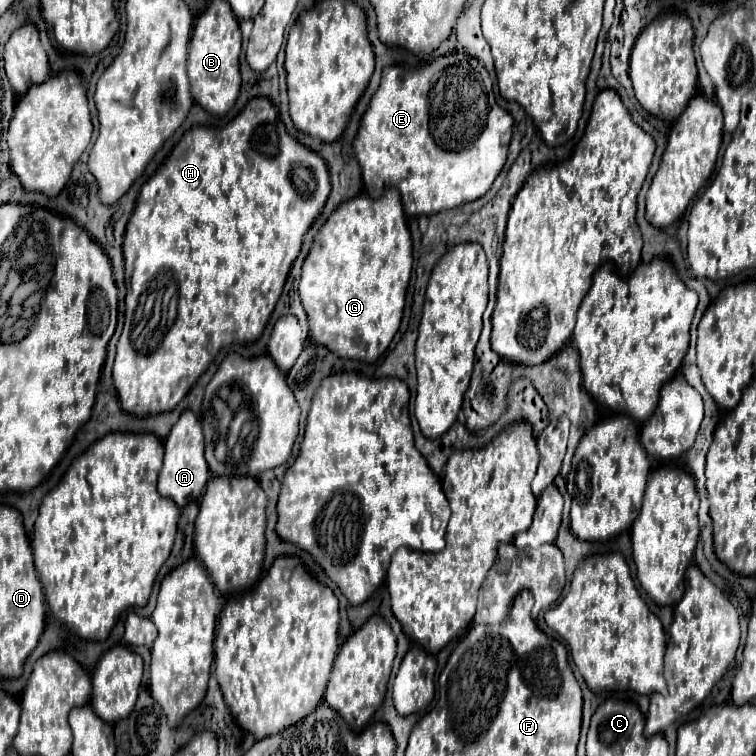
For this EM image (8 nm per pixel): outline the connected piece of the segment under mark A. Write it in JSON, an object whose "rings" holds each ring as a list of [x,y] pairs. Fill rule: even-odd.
{"rings":[[[185,411],[179,421],[173,425],[169,437],[165,439],[165,459],[159,473],[159,493],[163,497],[173,499],[179,507],[185,507],[191,501],[197,501],[201,493],[205,491],[205,485],[211,477],[207,461],[205,461],[205,447],[203,447],[203,429],[199,419],[193,415],[193,411]]]}

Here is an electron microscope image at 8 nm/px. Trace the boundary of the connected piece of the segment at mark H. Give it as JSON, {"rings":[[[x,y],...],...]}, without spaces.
{"rings":[[[267,97],[251,99],[239,117],[217,133],[207,135],[203,127],[193,127],[183,135],[163,167],[143,185],[123,239],[127,309],[113,365],[123,411],[135,417],[171,411],[223,345],[255,343],[261,337],[303,237],[329,193],[325,161],[285,131]]]}

